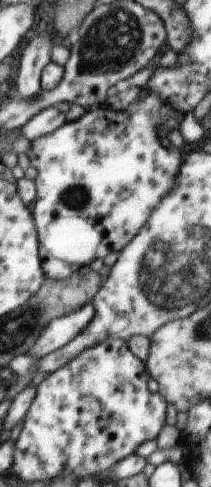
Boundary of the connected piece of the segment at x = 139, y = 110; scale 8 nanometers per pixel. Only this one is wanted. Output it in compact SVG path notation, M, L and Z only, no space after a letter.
M144 86L139 99L123 111L111 110L109 105L91 108L76 121L65 122L57 131L31 141L27 157L31 167L37 169L34 179L37 194L31 208L41 245L39 259L42 259L47 278L64 280L77 277L80 267L90 265L95 259L104 260L111 253L119 254L137 237L163 201L163 195L175 187L179 175L179 149L165 149L158 129L169 124L171 129L179 130L183 119L185 113L163 103Z

